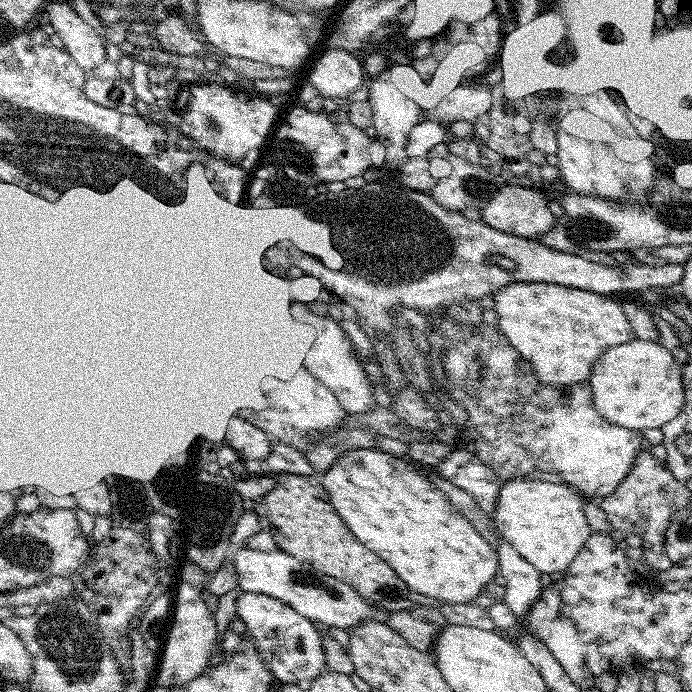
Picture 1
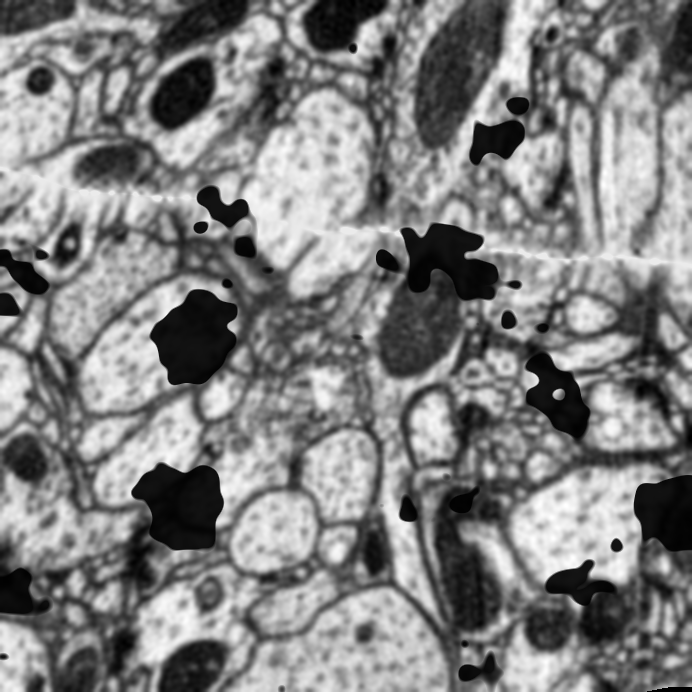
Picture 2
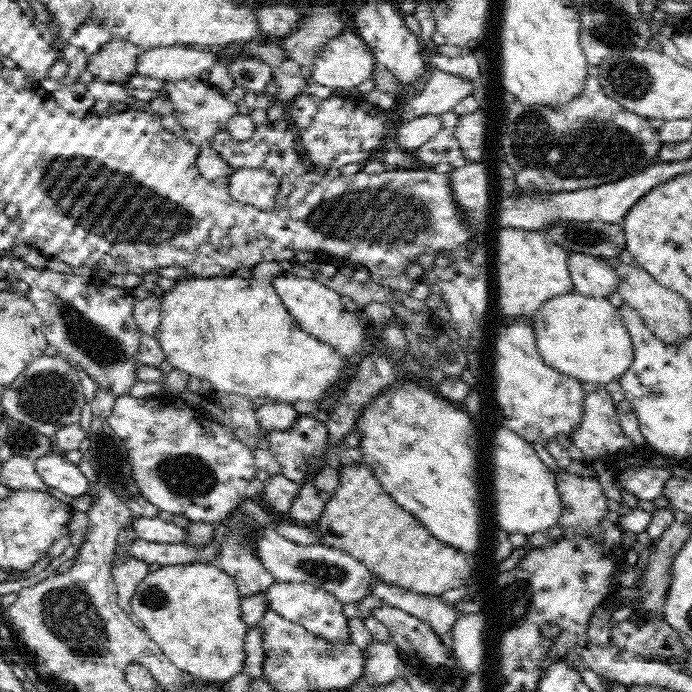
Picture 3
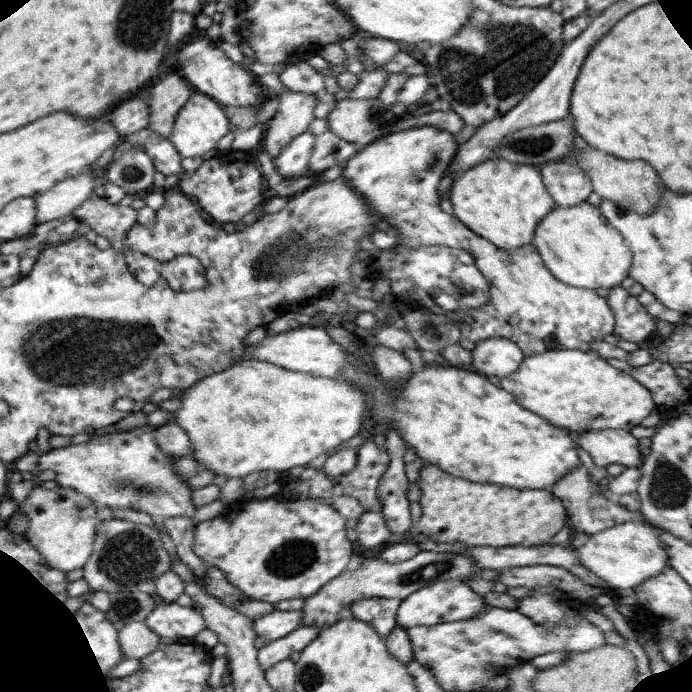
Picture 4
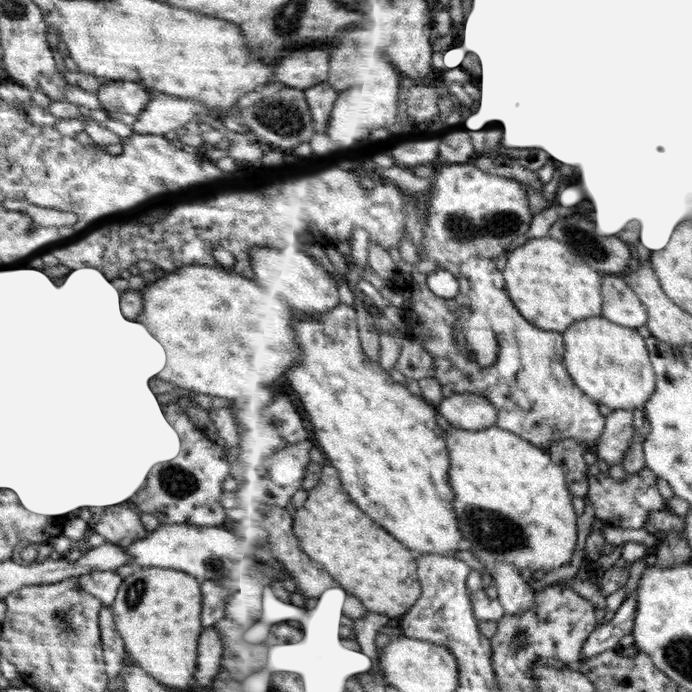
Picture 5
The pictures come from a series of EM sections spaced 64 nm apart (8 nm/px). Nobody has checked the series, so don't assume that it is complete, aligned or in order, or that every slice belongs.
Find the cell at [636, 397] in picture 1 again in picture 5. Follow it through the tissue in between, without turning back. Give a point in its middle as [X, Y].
[610, 364]

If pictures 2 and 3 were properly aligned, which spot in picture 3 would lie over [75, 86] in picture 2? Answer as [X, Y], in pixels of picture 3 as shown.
[161, 567]

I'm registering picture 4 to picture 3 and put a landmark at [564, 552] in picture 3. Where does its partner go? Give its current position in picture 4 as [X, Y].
[674, 423]

